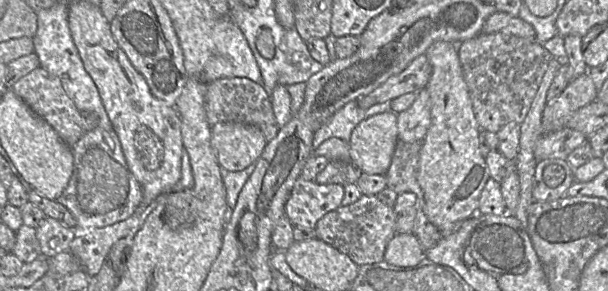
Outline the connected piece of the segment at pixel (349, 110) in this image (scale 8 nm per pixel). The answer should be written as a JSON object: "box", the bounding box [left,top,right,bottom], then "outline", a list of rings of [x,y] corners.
{"box":[313,100,391,149],"outline":[[[357,100],[350,101],[335,112],[314,134],[313,149],[335,137],[349,141],[353,129],[364,119],[375,114],[391,111],[390,103],[378,103],[368,109],[359,107]]]}

